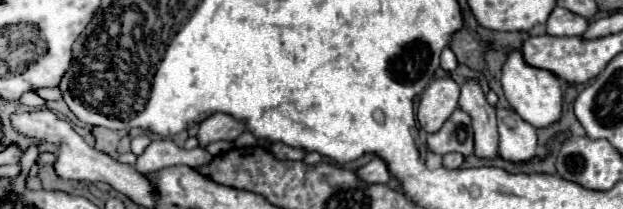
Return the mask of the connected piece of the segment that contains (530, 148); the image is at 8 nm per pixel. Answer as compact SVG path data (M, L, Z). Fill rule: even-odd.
M497 109L499 125L499 155L509 163L531 161L537 155L537 129L525 123L513 109Z

